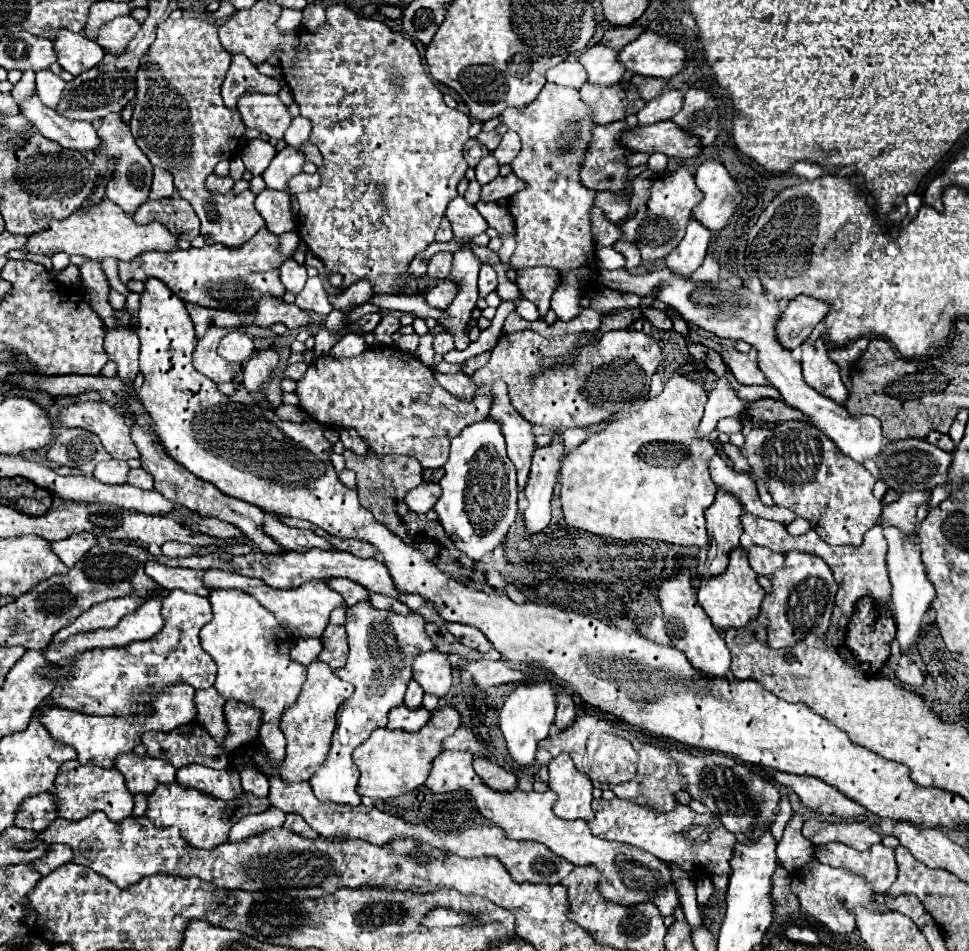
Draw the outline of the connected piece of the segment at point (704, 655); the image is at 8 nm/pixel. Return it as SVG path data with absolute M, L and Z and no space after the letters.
M680 572L680 574L674 574L672 578L664 580L658 588L658 596L660 596L662 610L664 610L664 622L666 622L666 626L670 626L668 634L672 638L672 644L678 650L682 650L688 656L688 660L692 662L692 666L696 670L700 670L702 674L706 674L710 678L728 678L732 654L724 642L724 636L720 632L716 632L716 628L712 626L706 612L698 606L692 584L690 584L690 574Z

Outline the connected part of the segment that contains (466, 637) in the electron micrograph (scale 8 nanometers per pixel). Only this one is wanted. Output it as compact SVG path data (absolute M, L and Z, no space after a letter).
M446 622L444 624L464 646L470 646L470 648L476 648L480 652L488 652L490 650L490 642L486 640L486 636L472 628L472 626L462 626L462 624L456 624L456 622Z

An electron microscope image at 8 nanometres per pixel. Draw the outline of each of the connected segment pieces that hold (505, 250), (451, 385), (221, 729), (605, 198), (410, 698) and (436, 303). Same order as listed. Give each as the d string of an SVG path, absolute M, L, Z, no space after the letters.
M499 236L502 239L502 246L497 252L500 260L508 264L512 254L514 253L516 247L516 239L515 236Z
M434 372L434 378L438 380L440 386L444 386L446 390L450 390L454 396L458 398L466 398L470 400L474 396L476 386L470 382L470 378L464 372L458 374L442 374L442 372Z
M214 688L208 690L197 690L194 698L197 715L196 720L214 738L222 738L222 734L226 734L226 724L224 724L224 700L222 696L218 696L218 692Z
M602 190L602 192L596 192L594 204L604 210L606 218L608 218L610 222L616 224L616 222L622 220L622 218L628 214L628 210L630 210L630 194Z
M412 680L412 682L408 684L408 692L406 692L406 698L404 698L406 708L414 710L414 708L422 706L422 696L424 696L424 690L422 690L422 688Z
M446 280L446 282L438 284L436 288L428 290L424 298L426 298L428 306L432 306L432 308L442 308L442 310L446 310L446 308L448 308L448 306L452 304L454 296L456 296L456 284L450 284L450 282Z

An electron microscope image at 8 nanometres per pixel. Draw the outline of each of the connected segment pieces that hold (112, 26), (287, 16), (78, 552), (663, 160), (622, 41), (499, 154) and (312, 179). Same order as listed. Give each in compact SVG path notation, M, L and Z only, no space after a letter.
M118 16L106 22L104 28L98 28L96 42L110 54L126 52L130 40L140 32L140 22L132 16Z
M282 10L278 22L276 22L276 28L280 30L280 34L292 34L300 28L300 22L302 22L302 12L300 10Z
M80 532L74 536L68 536L64 540L52 542L52 552L56 552L56 556L60 556L60 560L72 568L92 546L96 544L96 536L90 532Z
M657 152L650 155L647 167L655 172L663 172L667 168L667 163L667 156Z
M622 26L622 28L610 28L608 32L604 32L604 36L600 38L598 44L606 44L614 50L620 50L622 46L626 46L628 42L632 42L638 34L642 32L642 28L636 26Z
M508 130L502 136L500 146L492 154L500 162L500 166L502 166L502 164L512 164L512 160L518 156L518 152L520 152L520 136L514 130Z
M300 172L298 176L294 176L290 182L290 190L294 194L298 192L306 192L306 190L314 190L318 188L318 184L322 184L322 176L316 172L316 174L306 174L306 172Z

